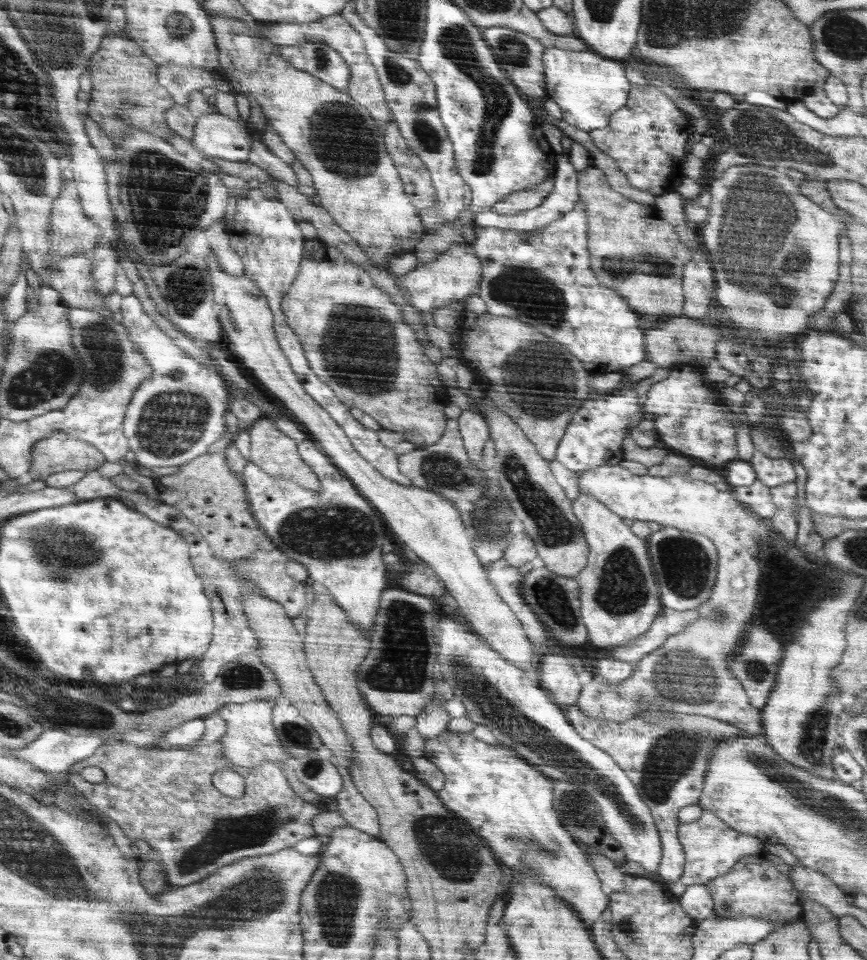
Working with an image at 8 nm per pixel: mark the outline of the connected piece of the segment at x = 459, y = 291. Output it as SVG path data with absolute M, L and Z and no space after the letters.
M458 243L441 252L429 263L418 263L413 270L405 275L399 285L408 292L410 301L419 311L434 311L454 302L462 303L465 308L466 299L472 296L482 283L482 260L469 243Z

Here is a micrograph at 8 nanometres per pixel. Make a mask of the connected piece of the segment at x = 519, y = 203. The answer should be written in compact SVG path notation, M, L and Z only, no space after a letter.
M553 178L546 180L546 184L537 184L536 187L527 188L502 199L491 207L494 212L516 214L516 212L530 210L540 206L545 196L550 194L554 187Z

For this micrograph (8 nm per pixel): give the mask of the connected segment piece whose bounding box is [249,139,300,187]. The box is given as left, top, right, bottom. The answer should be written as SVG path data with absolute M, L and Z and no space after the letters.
M259 139L253 140L253 152L250 152L250 162L263 168L274 180L282 180L290 186L299 186L296 173L289 164L272 154L268 147Z

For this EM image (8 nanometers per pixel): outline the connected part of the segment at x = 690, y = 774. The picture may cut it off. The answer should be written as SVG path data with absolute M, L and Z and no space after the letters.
M576 704L569 706L566 716L582 737L598 748L604 749L631 777L640 795L652 810L661 836L663 858L658 864L657 874L663 883L676 883L685 871L685 851L682 848L677 830L680 809L696 805L704 790L705 772L709 768L709 756L715 746L724 739L752 737L745 730L733 724L698 714L668 711L671 722L653 722L644 712L622 722L605 718L590 718Z

